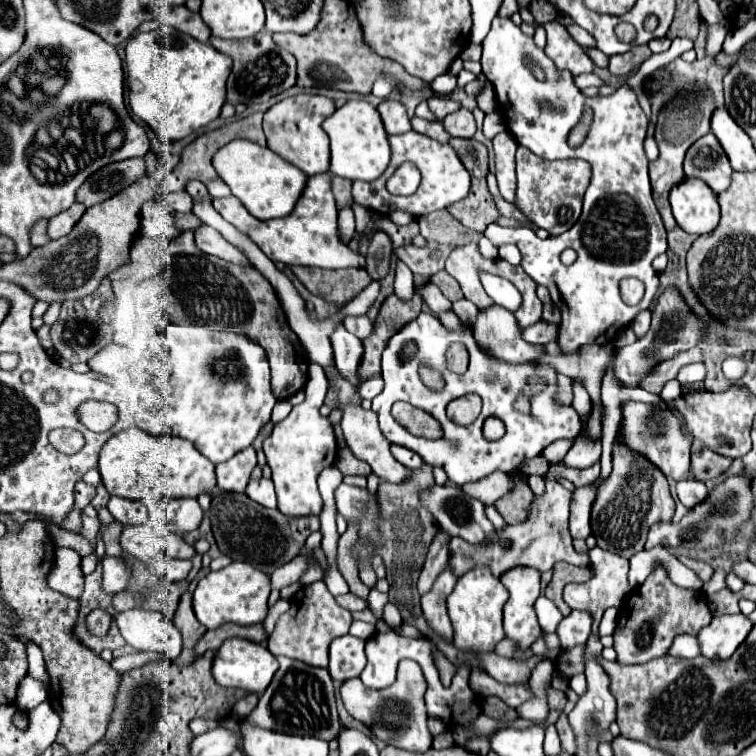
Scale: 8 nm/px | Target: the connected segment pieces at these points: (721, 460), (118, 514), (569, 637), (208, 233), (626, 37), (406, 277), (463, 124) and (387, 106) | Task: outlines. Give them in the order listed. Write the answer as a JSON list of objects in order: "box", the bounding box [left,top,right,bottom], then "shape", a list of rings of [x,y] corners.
[{"box":[691,441,733,481],"shape":[[[693,441],[693,445],[691,445],[691,467],[693,467],[693,473],[699,481],[719,477],[723,471],[727,471],[727,467],[731,463],[733,463],[731,457],[723,457],[719,453],[707,449],[705,445],[699,445],[699,441]]]},{"box":[107,497,147,525],"shape":[[[111,497],[107,503],[109,513],[121,525],[141,525],[147,521],[147,507],[141,501],[129,501],[123,497]]]},{"box":[557,609,593,649],"shape":[[[577,609],[571,611],[571,615],[567,615],[557,627],[561,647],[569,649],[575,645],[583,645],[589,639],[591,625],[593,625],[593,617],[589,611],[577,611]]]},{"box":[195,225,251,265],"shape":[[[203,225],[195,231],[195,243],[199,245],[199,249],[203,249],[209,255],[215,255],[219,259],[225,259],[229,263],[235,265],[251,265],[249,259],[245,257],[243,251],[239,251],[235,245],[231,245],[229,241],[223,239],[223,235],[215,229],[211,229],[209,225]]]},{"box":[615,22,637,43],"shape":[[[626,22],[619,23],[615,28],[615,32],[618,38],[625,43],[633,42],[637,35],[636,29],[633,25]]]},{"box":[395,261,415,301],"shape":[[[399,261],[399,263],[397,263],[397,273],[395,273],[395,295],[397,295],[401,301],[411,301],[413,291],[415,291],[413,273],[411,273],[411,269],[409,269],[405,263]]]},{"box":[443,109,477,139],"shape":[[[459,109],[451,115],[447,115],[443,121],[443,127],[445,131],[451,135],[451,137],[465,137],[465,139],[471,139],[477,131],[477,125],[475,125],[475,117],[471,111],[467,109]]]},{"box":[377,99,411,135],"shape":[[[385,99],[377,107],[377,111],[379,111],[381,119],[383,119],[383,125],[385,125],[387,135],[401,135],[401,133],[411,131],[411,123],[409,123],[407,111],[405,111],[405,107],[399,101]]]}]

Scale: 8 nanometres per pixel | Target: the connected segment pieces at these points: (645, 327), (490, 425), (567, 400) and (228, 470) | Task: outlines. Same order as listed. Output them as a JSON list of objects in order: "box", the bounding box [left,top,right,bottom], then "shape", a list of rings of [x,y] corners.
[{"box":[631,309,651,338],"shape":[[[649,309],[641,311],[631,323],[631,328],[637,338],[643,337],[650,329],[651,311]]]},{"box":[483,417,505,441],"shape":[[[487,417],[487,421],[483,423],[483,435],[489,441],[501,439],[505,435],[505,423],[497,417]]]},{"box":[557,373,573,405],"shape":[[[558,373],[557,384],[559,385],[559,395],[557,395],[559,405],[571,405],[573,400],[573,380],[563,374]]]},{"box":[217,447,257,493],"shape":[[[253,447],[235,453],[231,459],[217,465],[217,487],[223,491],[243,493],[255,465],[257,465],[257,457]]]}]

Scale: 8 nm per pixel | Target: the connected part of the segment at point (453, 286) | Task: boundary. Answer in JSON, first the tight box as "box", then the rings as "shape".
{"box":[431,271,463,301],"shape":[[[445,271],[435,273],[435,275],[431,277],[431,283],[439,285],[439,289],[443,291],[443,295],[445,295],[449,301],[463,299],[463,293],[461,293],[461,289],[459,289],[459,283],[457,283],[457,281],[455,281],[451,275],[447,275]]]}

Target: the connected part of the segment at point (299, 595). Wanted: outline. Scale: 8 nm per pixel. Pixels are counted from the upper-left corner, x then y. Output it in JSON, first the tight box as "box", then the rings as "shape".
{"box":[267,581,351,667],"shape":[[[315,581],[311,585],[305,585],[301,587],[293,597],[291,597],[291,609],[285,611],[267,645],[269,645],[269,651],[279,657],[289,657],[289,659],[297,659],[297,661],[303,661],[311,667],[327,667],[327,653],[329,653],[329,643],[339,637],[339,635],[345,635],[349,631],[349,625],[351,625],[351,613],[343,607],[339,607],[333,599],[333,595],[327,591],[325,583],[323,581]]]}

